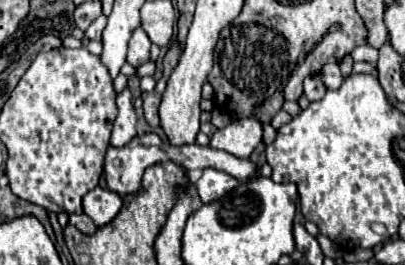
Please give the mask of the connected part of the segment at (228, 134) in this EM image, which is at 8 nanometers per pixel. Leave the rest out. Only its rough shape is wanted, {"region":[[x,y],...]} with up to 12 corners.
{"region":[[245,117],[217,129],[209,147],[249,157],[263,127]]}

